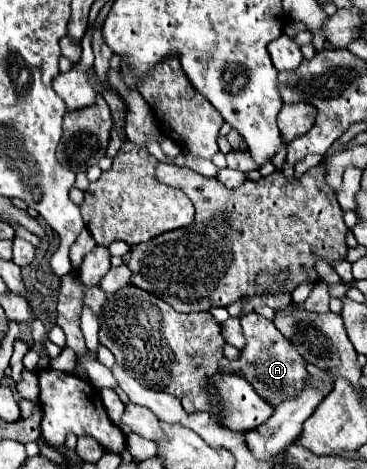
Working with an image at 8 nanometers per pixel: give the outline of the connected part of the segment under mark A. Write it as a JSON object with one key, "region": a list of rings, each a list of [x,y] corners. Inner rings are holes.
{"region":[[[249,312],[241,318],[241,328],[247,338],[247,346],[241,350],[241,356],[251,362],[247,368],[241,370],[245,380],[249,380],[249,384],[257,392],[261,392],[261,396],[265,400],[269,400],[269,404],[273,404],[273,406],[281,404],[283,400],[287,400],[295,392],[299,392],[303,388],[305,380],[309,378],[309,374],[305,370],[303,358],[293,350],[293,346],[287,340],[283,340],[281,332],[277,332],[273,322],[255,312]]]}

